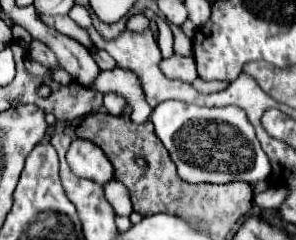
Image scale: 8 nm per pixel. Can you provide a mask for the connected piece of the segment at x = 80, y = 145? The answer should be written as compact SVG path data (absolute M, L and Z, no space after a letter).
M76 137L70 145L70 149L68 149L66 159L68 159L68 165L70 165L72 173L78 175L78 177L92 179L100 185L108 183L114 177L112 163L104 155L104 151L100 151L100 147L96 147L88 139L84 141L84 139Z

